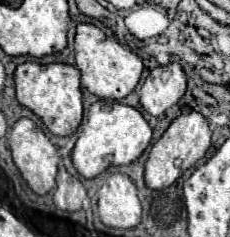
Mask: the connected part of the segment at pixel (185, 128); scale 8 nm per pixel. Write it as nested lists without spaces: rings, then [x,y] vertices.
[[[183,113],[173,119],[169,129],[161,135],[161,139],[151,147],[149,159],[145,163],[145,183],[151,189],[165,189],[173,185],[183,171],[193,167],[211,147],[211,129],[207,119],[201,113]]]

